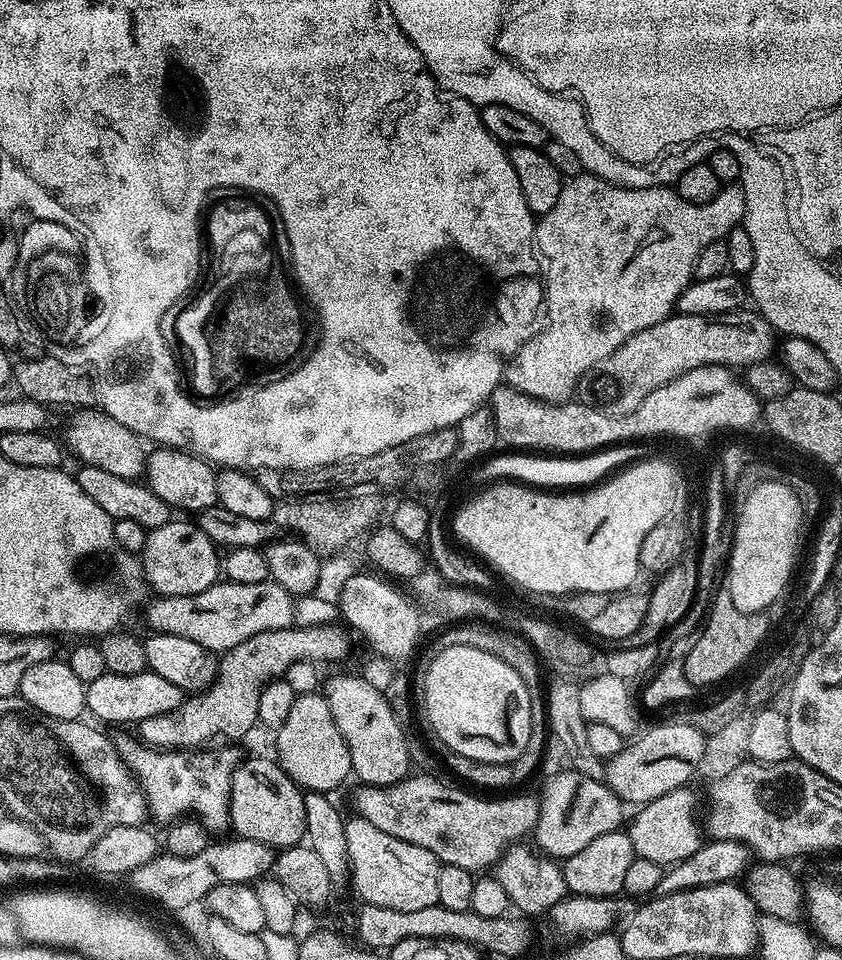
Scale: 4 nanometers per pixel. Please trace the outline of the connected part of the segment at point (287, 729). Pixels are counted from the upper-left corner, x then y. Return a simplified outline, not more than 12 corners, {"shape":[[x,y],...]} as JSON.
{"shape":[[323,695],[297,696],[275,759],[301,789],[335,793],[350,750]]}

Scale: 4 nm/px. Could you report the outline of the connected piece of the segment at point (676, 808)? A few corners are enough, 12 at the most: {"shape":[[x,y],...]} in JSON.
{"shape":[[691,787],[643,805],[627,825],[636,855],[661,866],[702,843]]}

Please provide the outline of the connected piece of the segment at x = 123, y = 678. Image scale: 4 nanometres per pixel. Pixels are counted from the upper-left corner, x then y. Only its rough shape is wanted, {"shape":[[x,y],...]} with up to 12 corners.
{"shape":[[151,670],[104,672],[84,689],[97,721],[136,726],[185,699]]}

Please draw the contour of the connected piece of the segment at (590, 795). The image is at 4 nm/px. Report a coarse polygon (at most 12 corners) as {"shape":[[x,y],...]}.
{"shape":[[550,777],[534,837],[560,862],[625,823],[604,780]]}

